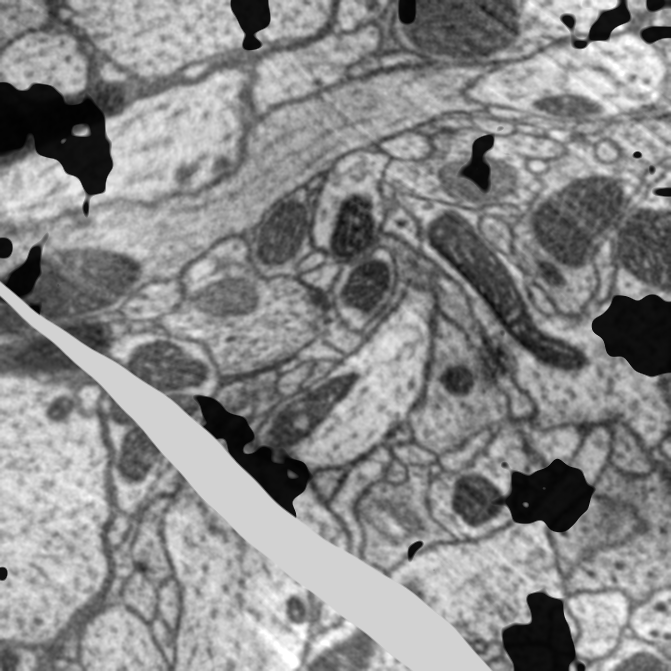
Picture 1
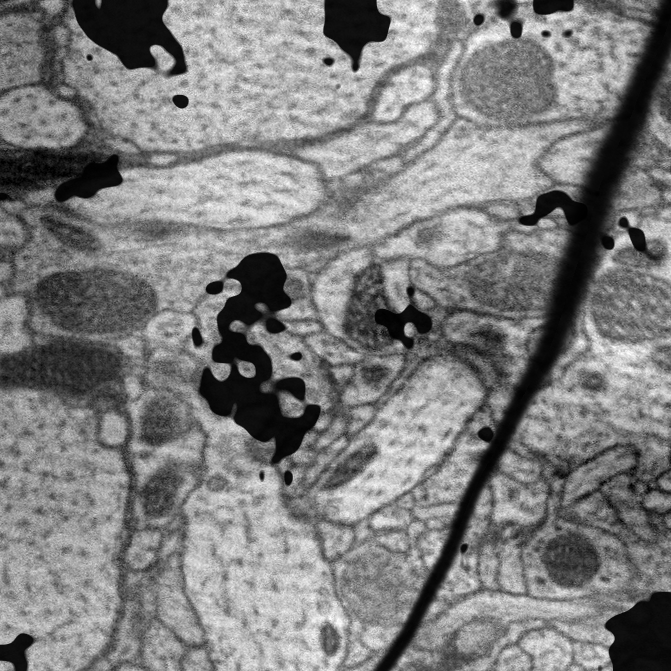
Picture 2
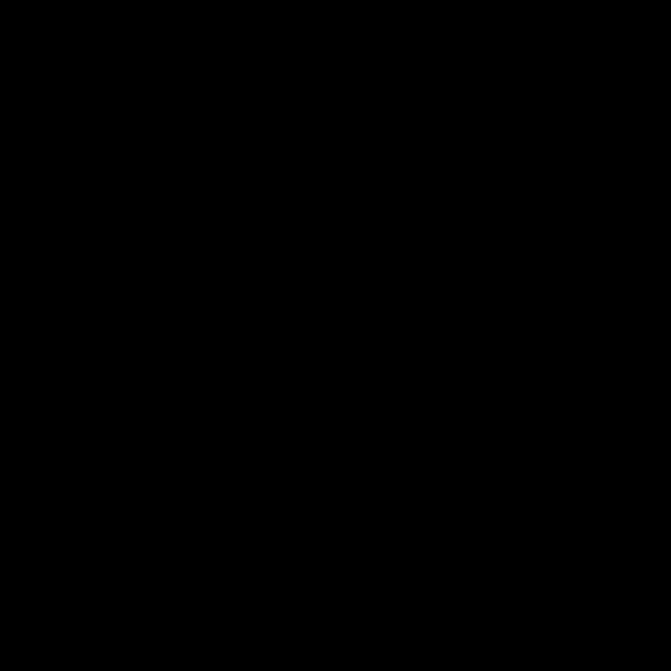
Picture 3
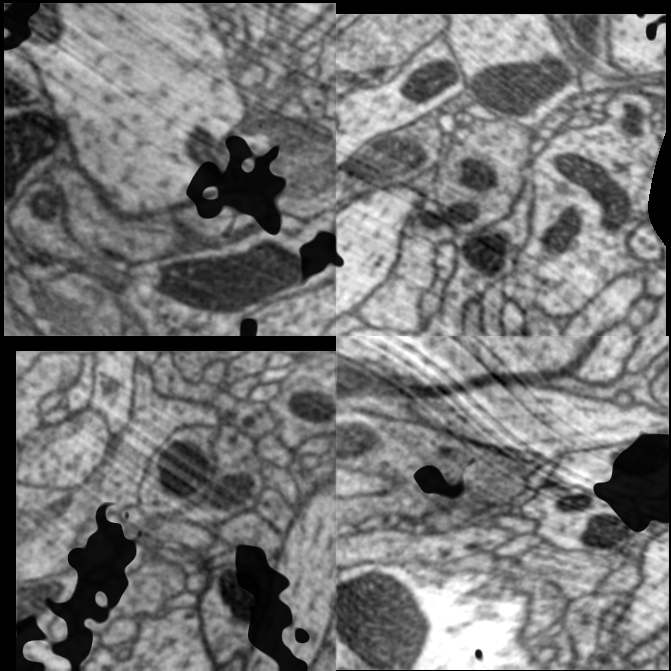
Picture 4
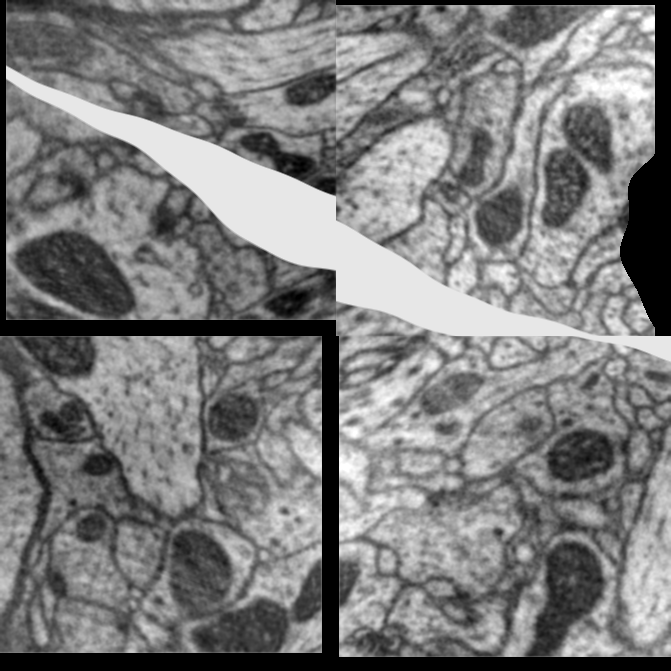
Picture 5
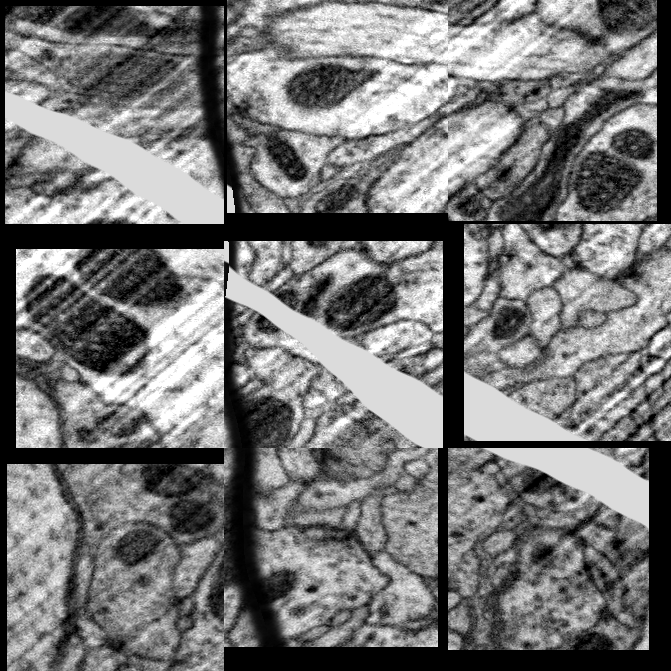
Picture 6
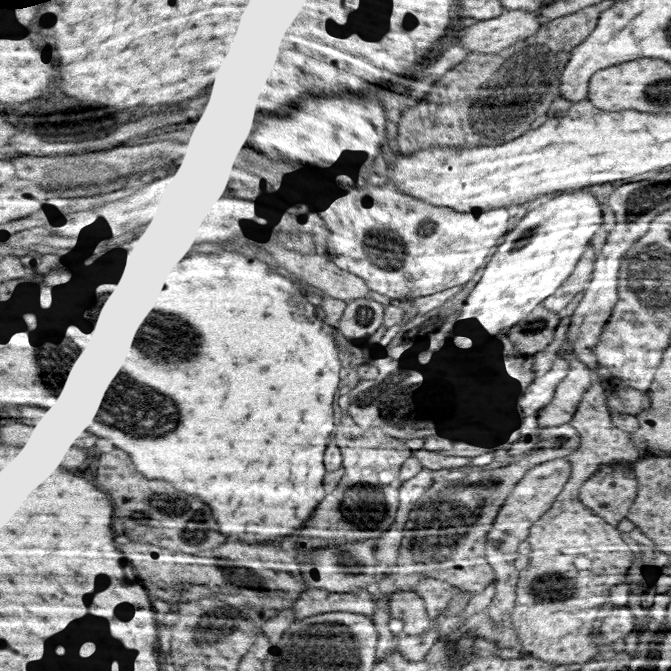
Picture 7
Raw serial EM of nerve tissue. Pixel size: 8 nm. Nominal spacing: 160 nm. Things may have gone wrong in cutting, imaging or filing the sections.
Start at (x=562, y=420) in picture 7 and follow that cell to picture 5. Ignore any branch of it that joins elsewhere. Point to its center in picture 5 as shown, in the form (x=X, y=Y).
(x=506, y=278)

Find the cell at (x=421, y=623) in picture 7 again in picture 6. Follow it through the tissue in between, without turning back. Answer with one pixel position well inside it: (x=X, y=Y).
(x=269, y=474)

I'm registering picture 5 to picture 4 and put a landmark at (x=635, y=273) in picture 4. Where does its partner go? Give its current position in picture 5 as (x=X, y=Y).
(x=612, y=270)

